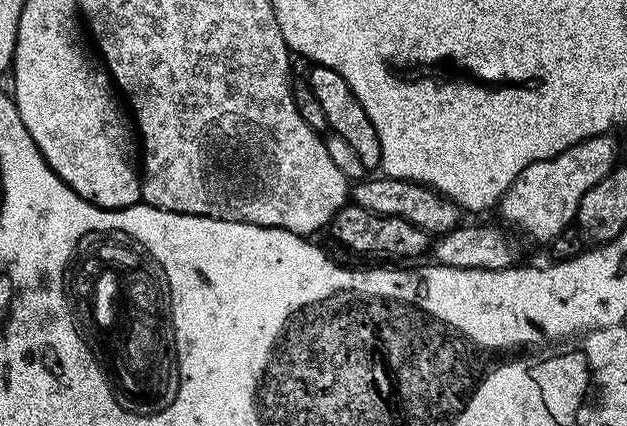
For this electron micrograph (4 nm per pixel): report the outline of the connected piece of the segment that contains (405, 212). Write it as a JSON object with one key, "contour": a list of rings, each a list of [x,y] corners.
{"contour":[[[382,174],[376,176],[376,180],[367,178],[354,185],[353,203],[357,206],[369,210],[375,216],[405,218],[405,222],[413,222],[413,226],[425,230],[435,238],[460,227],[461,209],[448,196],[442,196],[434,188],[425,184],[415,184],[411,180],[398,180]]]}

